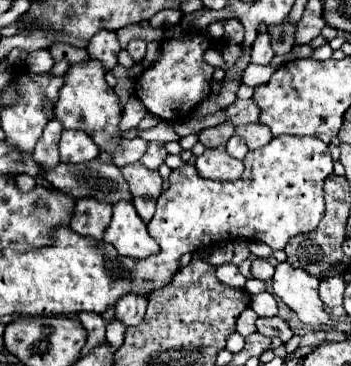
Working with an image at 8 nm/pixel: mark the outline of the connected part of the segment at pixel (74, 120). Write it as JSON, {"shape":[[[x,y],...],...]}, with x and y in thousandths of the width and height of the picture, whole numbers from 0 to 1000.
{"shape":[[[248,158],[231,175],[202,175],[179,208],[185,230],[174,235],[174,251],[157,279],[157,322],[174,328],[174,339],[185,350],[248,361],[293,415],[311,415],[322,426],[328,454],[396,443],[402,426],[419,415],[425,388],[399,374],[356,383],[356,388],[350,388],[350,377],[339,377],[345,372],[345,361],[339,361],[339,333],[345,333],[339,273],[333,273],[325,243],[299,224],[299,202],[305,197],[299,197],[293,175],[265,158]]]}

